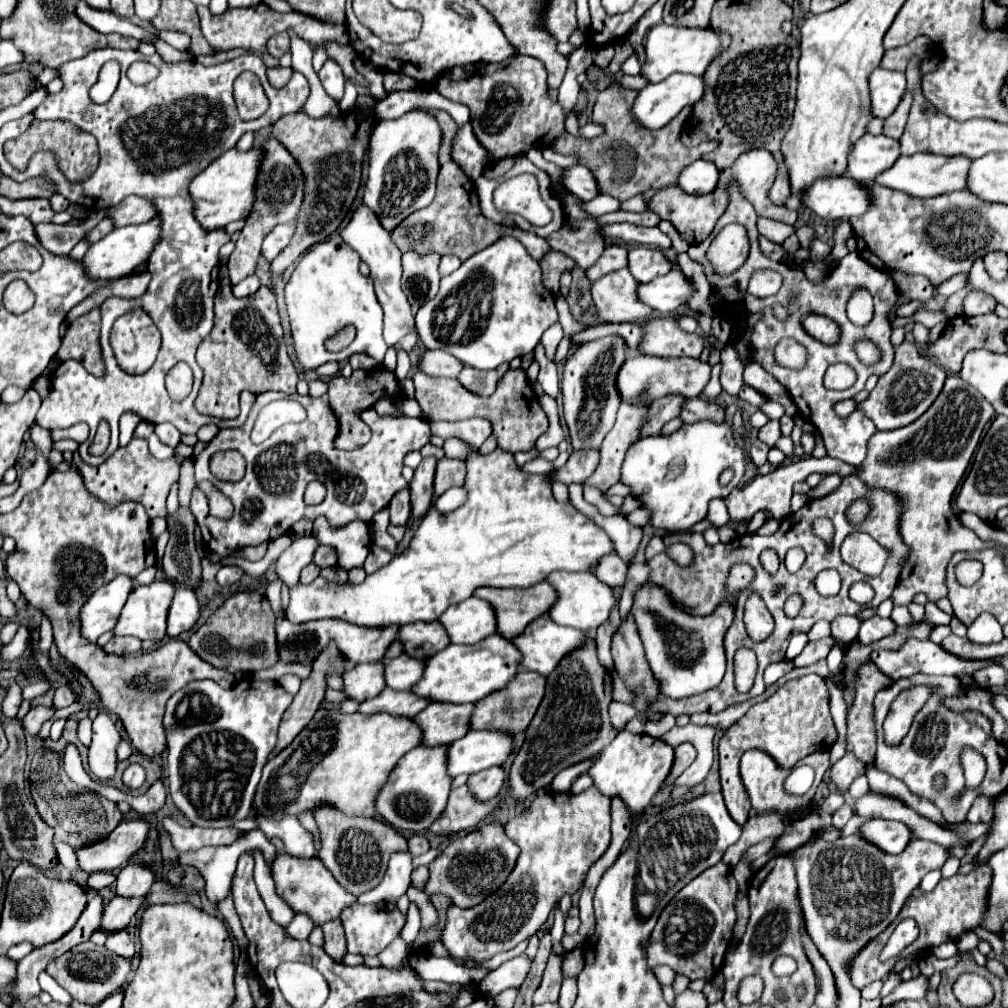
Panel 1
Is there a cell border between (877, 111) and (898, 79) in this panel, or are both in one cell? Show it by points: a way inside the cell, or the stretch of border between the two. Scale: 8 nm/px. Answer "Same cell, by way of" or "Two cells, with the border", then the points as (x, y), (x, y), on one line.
Same cell, by way of (878, 93)

